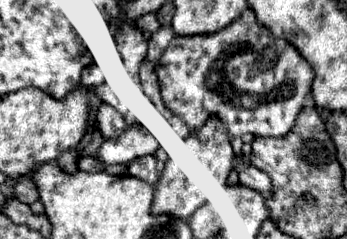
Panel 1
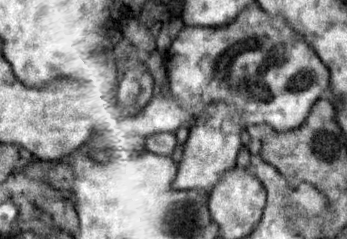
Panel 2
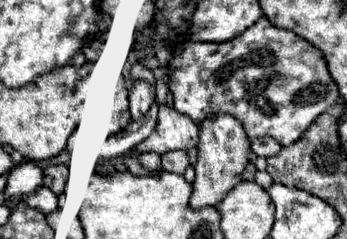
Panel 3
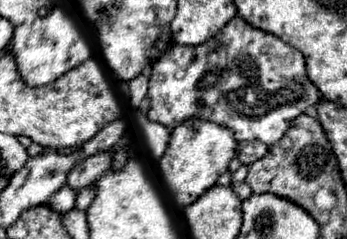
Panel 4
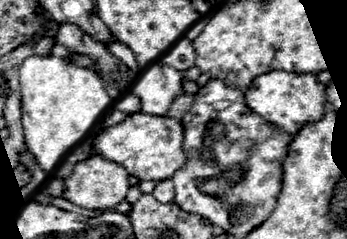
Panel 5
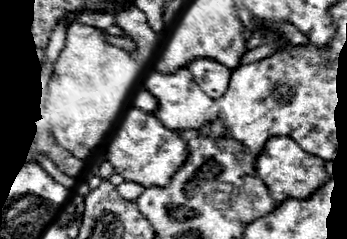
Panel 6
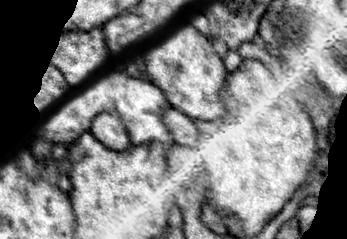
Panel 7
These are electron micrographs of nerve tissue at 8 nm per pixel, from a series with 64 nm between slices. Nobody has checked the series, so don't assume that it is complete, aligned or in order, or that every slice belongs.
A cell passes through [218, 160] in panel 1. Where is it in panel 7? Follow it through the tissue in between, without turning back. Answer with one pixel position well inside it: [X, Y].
[186, 68]

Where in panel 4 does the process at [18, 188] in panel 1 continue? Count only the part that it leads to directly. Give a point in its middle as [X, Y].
[84, 175]

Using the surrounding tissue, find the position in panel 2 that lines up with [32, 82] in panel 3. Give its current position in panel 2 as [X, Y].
[51, 84]

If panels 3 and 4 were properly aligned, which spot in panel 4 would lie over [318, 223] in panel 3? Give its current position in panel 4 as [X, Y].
[289, 232]

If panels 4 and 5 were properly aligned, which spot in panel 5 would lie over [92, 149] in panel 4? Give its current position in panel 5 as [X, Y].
[100, 30]

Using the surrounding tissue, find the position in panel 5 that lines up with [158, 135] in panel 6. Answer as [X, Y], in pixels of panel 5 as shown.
[158, 125]

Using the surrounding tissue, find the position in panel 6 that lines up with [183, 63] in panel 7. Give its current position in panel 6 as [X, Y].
[151, 156]

